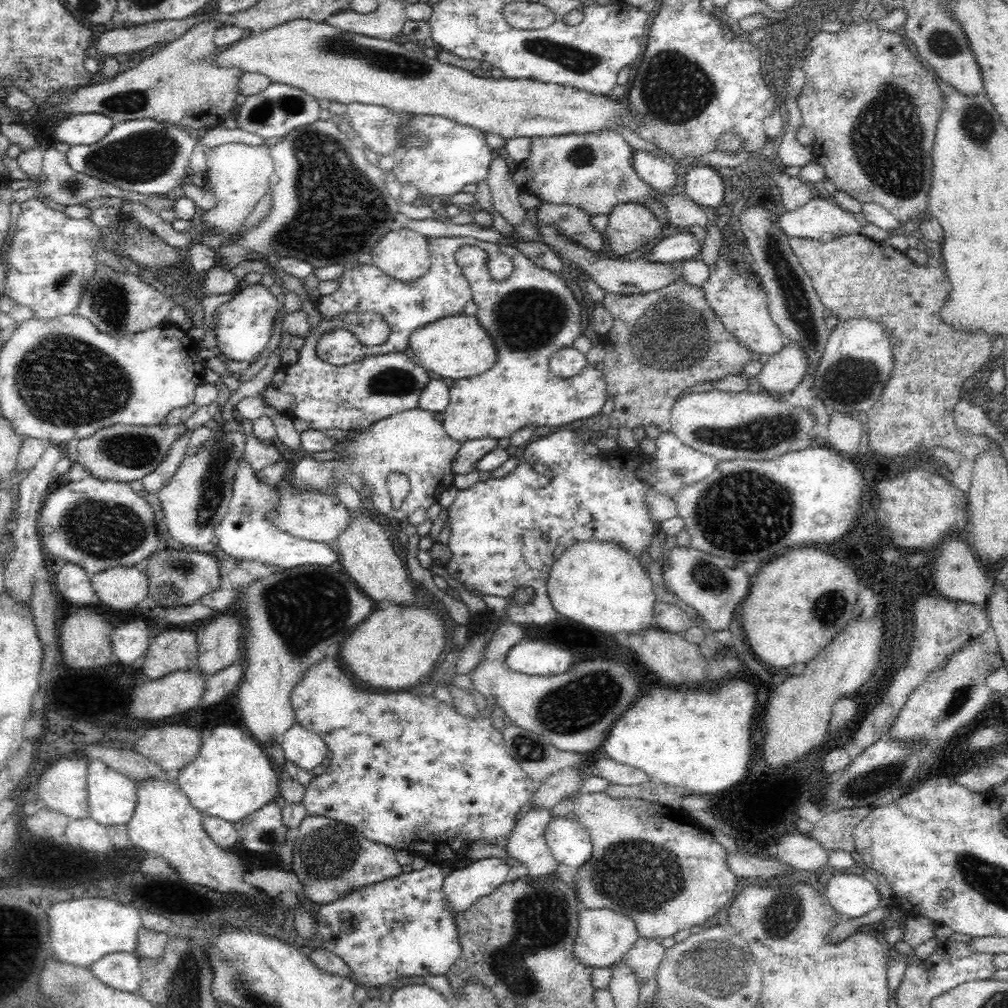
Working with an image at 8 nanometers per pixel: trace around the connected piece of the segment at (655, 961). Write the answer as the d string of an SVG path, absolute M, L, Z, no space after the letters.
M639 937L620 961L636 975L638 986L642 987L653 978L664 953L660 940Z

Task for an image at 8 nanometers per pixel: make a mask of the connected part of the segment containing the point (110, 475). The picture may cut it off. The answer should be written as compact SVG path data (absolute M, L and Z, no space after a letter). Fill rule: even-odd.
M116 424L96 432L90 438L76 442L69 452L73 458L84 465L84 468L96 479L112 480L116 482L130 482L140 480L143 476L156 470L164 462L170 448L180 436L186 434L186 425L163 426L158 424L153 427L124 426Z

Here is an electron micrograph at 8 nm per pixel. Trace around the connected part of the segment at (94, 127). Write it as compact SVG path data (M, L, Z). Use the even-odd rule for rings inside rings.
M98 114L73 115L55 125L56 143L64 142L70 146L94 144L102 140L114 126L108 116Z

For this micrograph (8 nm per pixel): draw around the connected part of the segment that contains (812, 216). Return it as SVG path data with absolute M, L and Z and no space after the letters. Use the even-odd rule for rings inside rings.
M810 200L793 212L784 212L775 224L788 238L807 238L822 244L836 243L841 236L861 234L861 217L828 200Z

